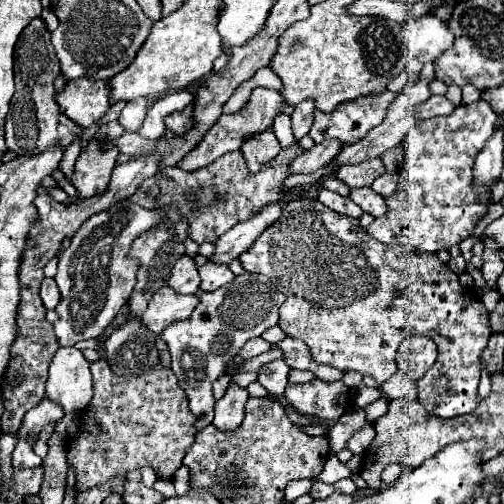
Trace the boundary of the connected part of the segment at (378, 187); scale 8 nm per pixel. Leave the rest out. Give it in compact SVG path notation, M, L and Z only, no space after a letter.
M385 173L379 179L375 179L371 189L383 197L391 197L391 195L395 195L397 185L399 185L399 175L397 173Z

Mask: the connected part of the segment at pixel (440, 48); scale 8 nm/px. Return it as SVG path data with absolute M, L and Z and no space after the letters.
M423 15L419 19L407 21L405 37L411 57L417 57L423 63L429 59L437 59L453 43L453 35L451 31L447 31L445 21L433 15Z

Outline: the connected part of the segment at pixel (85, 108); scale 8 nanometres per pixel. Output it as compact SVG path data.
M77 79L67 81L67 87L59 93L57 103L69 119L73 119L79 127L87 129L95 121L99 121L111 107L109 93L111 91L105 81Z

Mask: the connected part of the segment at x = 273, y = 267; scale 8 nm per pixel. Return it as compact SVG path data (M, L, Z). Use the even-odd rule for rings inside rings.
M297 199L287 203L279 221L275 221L259 241L253 243L243 255L239 255L241 265L249 273L267 275L273 285L283 291L287 301L279 311L279 329L287 337L301 339L311 353L311 359L321 365L331 365L339 371L357 371L361 375L371 375L377 383L387 381L397 373L397 349L409 335L425 335L437 345L437 361L419 379L419 403L435 417L451 419L475 411L477 407L477 387L481 373L481 353L487 347L491 327L489 313L477 299L475 291L459 283L457 273L439 261L437 253L417 255L405 251L401 245L385 245L371 237L359 225L359 219L343 217L327 209L317 199ZM445 375L451 381L455 397L445 397L435 391L433 381Z

